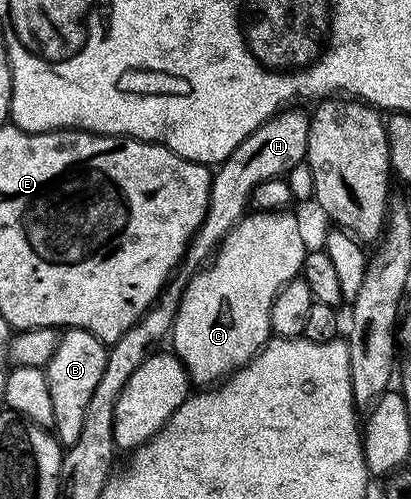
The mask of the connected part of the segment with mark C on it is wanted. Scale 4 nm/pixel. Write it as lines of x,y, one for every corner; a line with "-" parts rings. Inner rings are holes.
288,209
253,210
245,214
221,241
207,266
193,274
197,275
189,281
184,295
179,296
180,304
170,332
170,347
172,343
171,350
180,358
189,380
197,388
204,389
227,379
238,368
248,364
261,351
264,344
273,338
270,309
274,305
276,294
303,272
304,259
309,253
309,248
304,247
300,223
290,212

